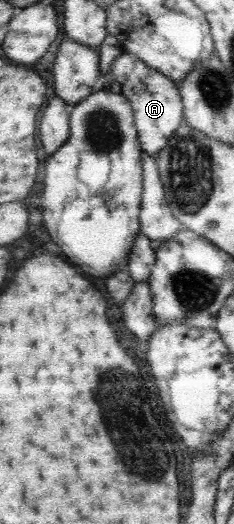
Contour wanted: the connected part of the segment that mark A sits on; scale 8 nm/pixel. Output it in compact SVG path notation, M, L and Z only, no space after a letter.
M122 51L111 62L111 68L106 74L101 73L96 80L96 88L115 87L122 96L131 102L134 110L134 123L143 153L156 156L167 145L167 139L177 132L177 127L184 122L182 99L178 83L171 81L163 73L151 69L137 56Z

